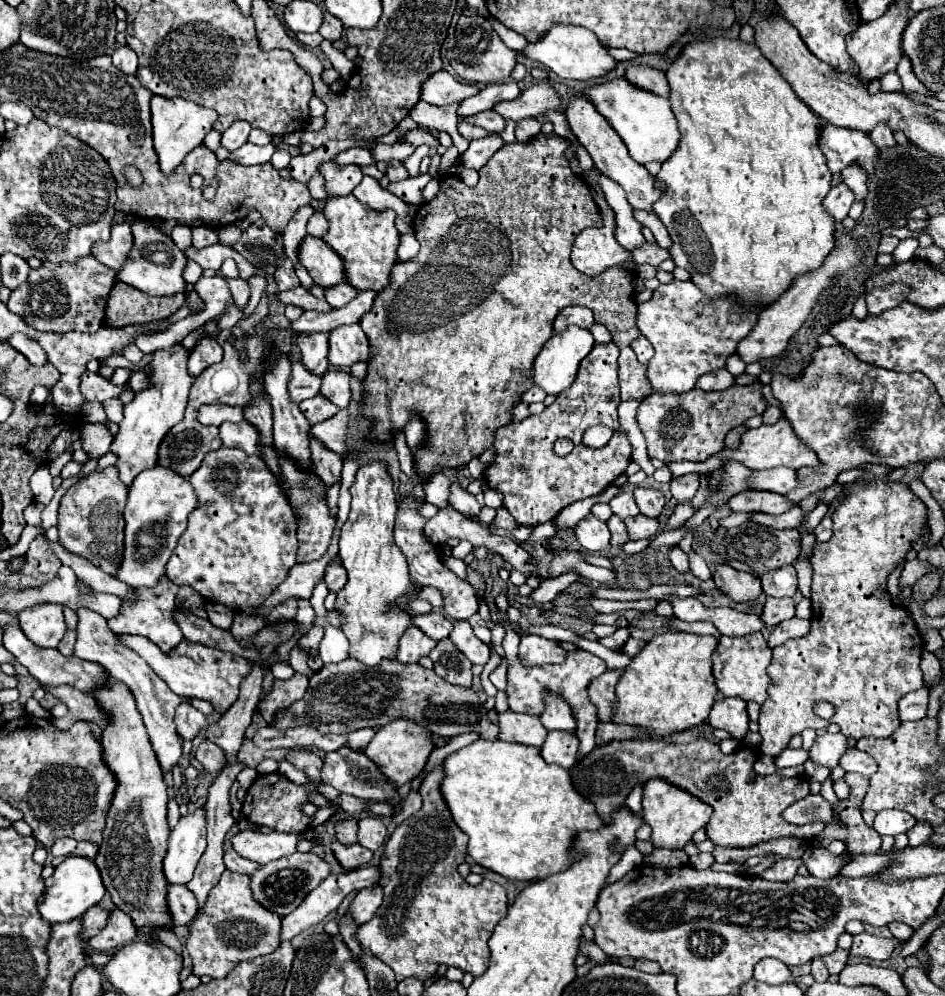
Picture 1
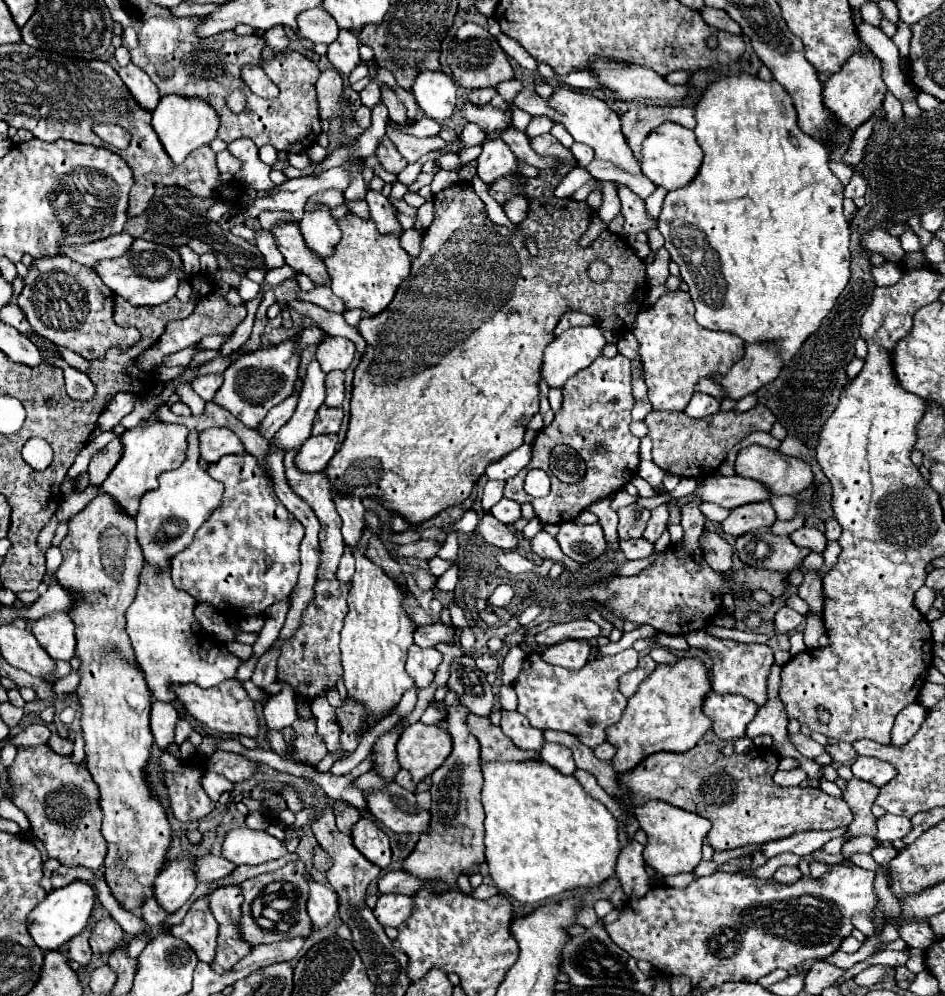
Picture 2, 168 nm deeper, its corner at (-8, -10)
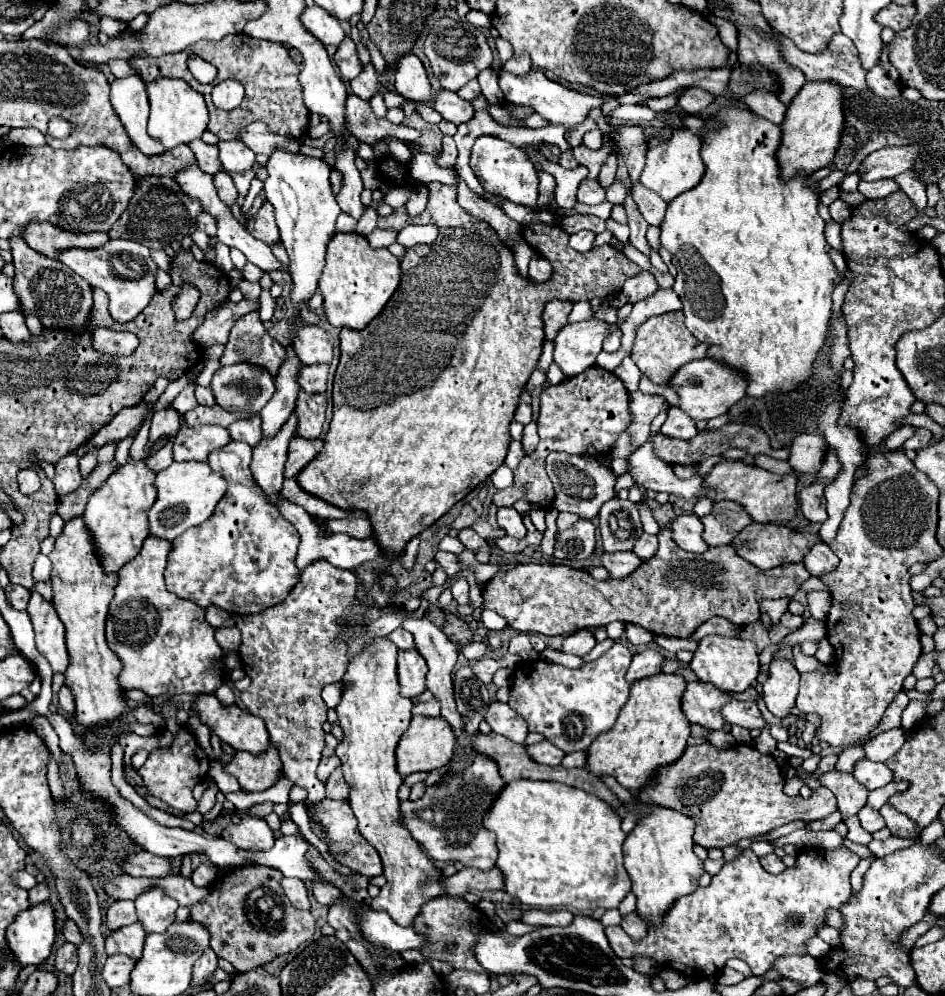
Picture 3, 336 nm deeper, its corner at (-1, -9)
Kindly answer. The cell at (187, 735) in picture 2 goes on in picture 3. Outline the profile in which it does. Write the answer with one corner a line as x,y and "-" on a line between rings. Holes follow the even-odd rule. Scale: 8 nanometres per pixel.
146,705
134,709
132,715
138,719
138,723
156,723
160,729
166,729
166,721
164,721
164,717
158,715
158,713
154,713
154,711
150,711

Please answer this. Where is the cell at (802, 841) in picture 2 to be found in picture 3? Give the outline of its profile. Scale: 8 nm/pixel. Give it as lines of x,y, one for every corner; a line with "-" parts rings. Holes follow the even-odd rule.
840,811
828,815
828,817
820,819
820,821
812,821
812,823
808,823
804,829
806,829
806,831
832,831
838,823
840,823

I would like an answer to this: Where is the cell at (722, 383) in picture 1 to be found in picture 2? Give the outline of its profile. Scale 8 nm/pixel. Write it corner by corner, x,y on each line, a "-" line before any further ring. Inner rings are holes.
693,394
691,402
687,404
687,408
683,410
683,414
687,414
689,418
705,418
711,416
719,410
719,400
709,396
709,394

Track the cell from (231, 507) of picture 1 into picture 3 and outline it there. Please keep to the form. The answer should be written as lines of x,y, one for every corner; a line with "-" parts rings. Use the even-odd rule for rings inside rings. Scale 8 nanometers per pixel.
230,441
228,447
210,453
208,465
224,475
224,479
228,481
228,489
220,499
220,503
216,505
216,511
210,515
210,519
206,519
206,523
188,529
184,535
172,541
168,567
164,571
166,587
174,595
190,599
204,609
216,605
234,615
252,615
276,603
282,603
284,597
288,597
288,593
292,591
294,583
298,581
296,565
294,565
296,549
300,541
298,531
276,511
276,507
264,497
264,491
252,479
250,455
252,455
252,447
240,441

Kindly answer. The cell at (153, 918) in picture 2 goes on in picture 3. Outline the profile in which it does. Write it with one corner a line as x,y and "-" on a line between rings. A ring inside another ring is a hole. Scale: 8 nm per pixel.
116,901
106,913
106,925
112,931
116,931
116,929
120,929
124,925
132,925
134,921
138,921
134,901

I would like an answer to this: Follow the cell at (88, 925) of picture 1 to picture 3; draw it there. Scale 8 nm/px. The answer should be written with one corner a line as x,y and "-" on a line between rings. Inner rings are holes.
64,943
62,947
58,947
56,949
56,963
54,963
54,967
58,971
64,971
64,973
72,975
76,971
76,967
78,967
78,953
76,951
78,949
72,943

